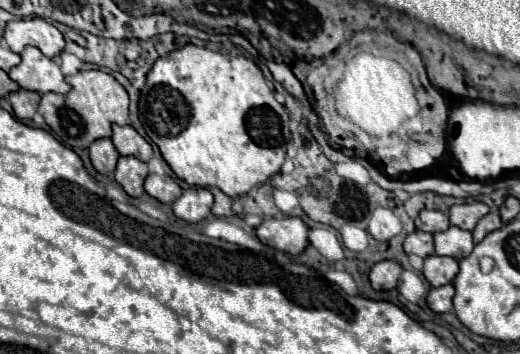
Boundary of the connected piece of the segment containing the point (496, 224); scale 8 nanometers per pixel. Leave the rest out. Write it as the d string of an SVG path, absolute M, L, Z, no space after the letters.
M493 213L485 215L485 217L475 225L475 229L473 229L473 239L475 239L475 243L479 243L487 233L499 229L501 225L503 225L503 221L501 221L499 215L493 215Z

